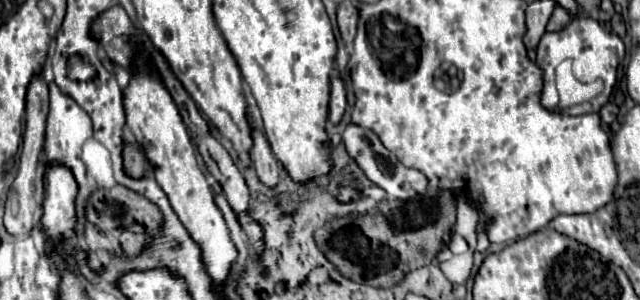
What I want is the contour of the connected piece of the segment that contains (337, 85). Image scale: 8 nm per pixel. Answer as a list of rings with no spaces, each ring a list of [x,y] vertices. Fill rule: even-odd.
[[[339,75],[331,77],[331,101],[329,101],[329,121],[337,125],[345,113],[347,97],[345,97],[345,85]]]

